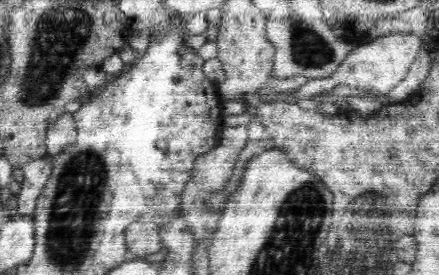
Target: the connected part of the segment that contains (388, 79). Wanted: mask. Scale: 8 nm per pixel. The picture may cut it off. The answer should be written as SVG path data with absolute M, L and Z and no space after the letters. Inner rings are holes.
M387 33L375 37L372 41L353 47L349 56L341 62L339 68L325 79L309 79L297 91L287 92L283 100L262 98L262 104L273 104L273 101L283 101L293 104L299 100L312 99L315 95L332 91L336 86L349 86L363 91L373 91L377 95L386 96L399 82L403 82L409 72L411 64L418 55L421 46L421 37L413 33Z

